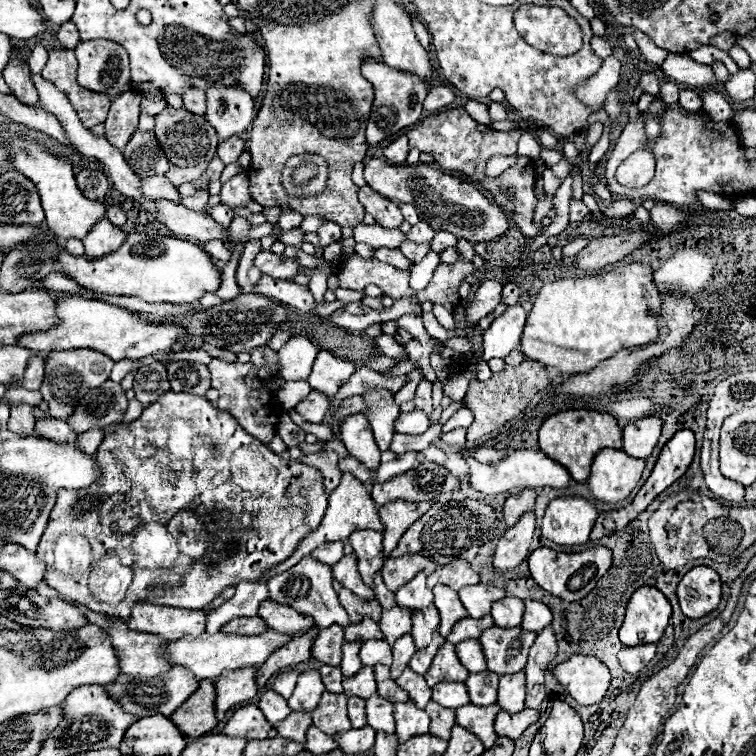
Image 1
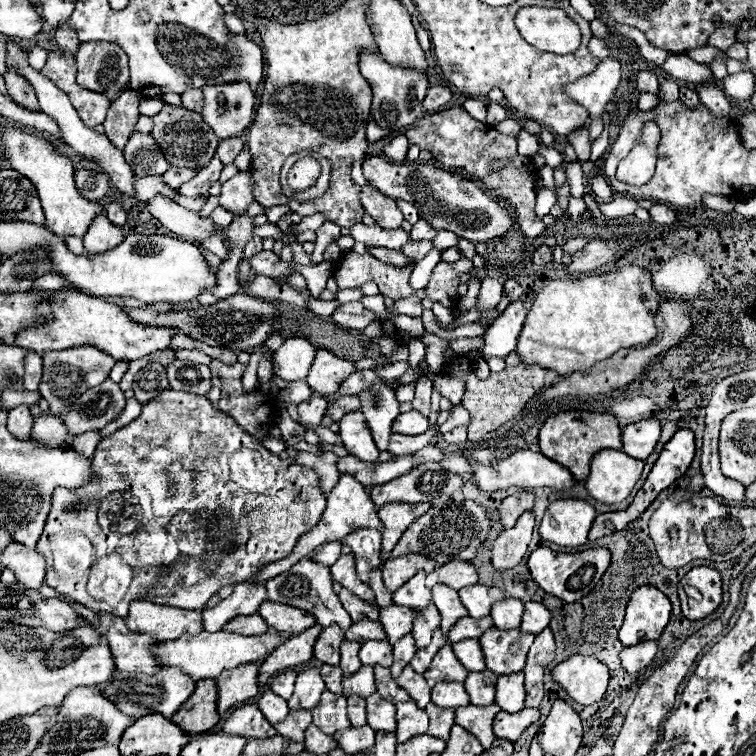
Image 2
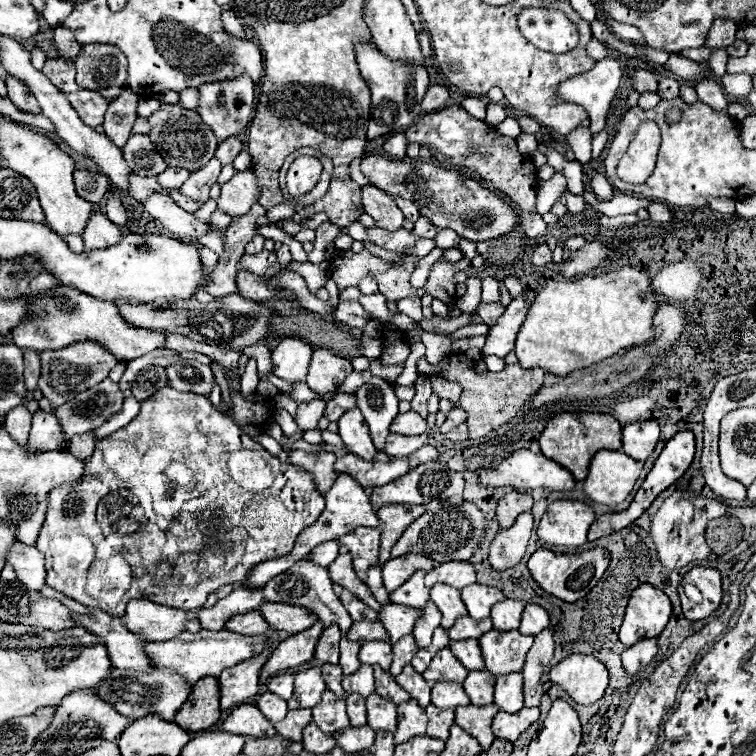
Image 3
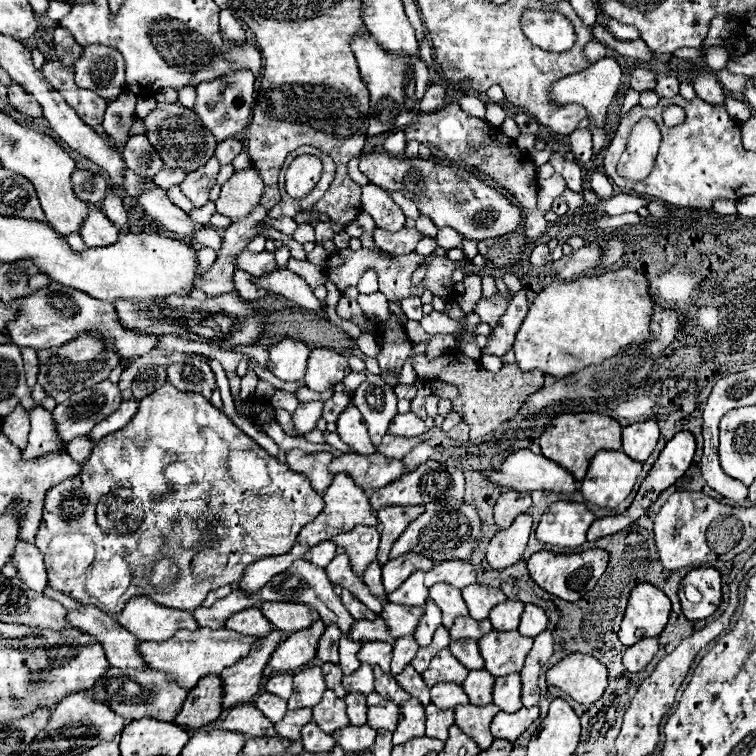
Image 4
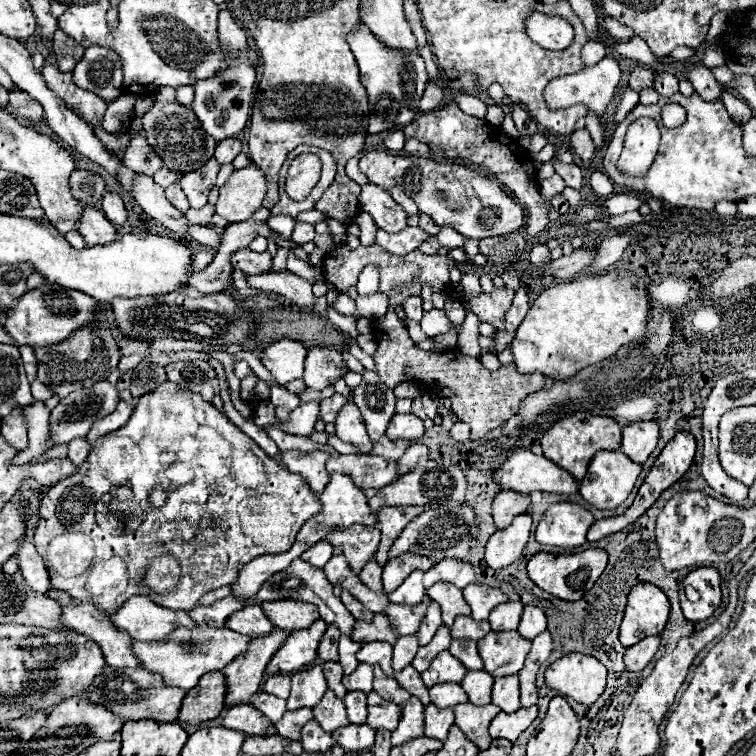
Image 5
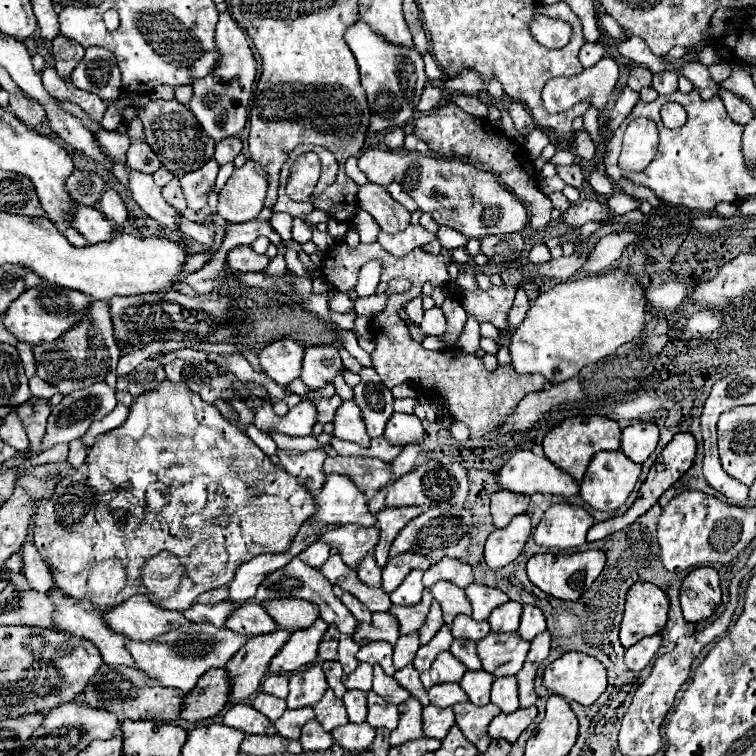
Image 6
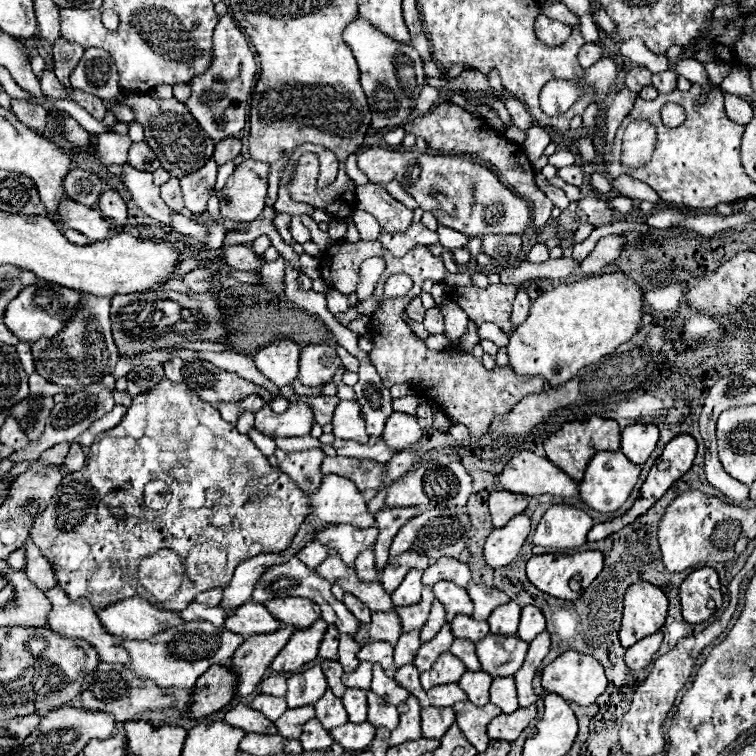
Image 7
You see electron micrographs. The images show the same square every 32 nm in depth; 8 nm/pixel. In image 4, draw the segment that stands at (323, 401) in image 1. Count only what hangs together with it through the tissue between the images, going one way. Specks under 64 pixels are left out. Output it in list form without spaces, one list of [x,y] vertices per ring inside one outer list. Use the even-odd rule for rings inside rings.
[[[316,400],[316,402],[300,404],[296,408],[296,412],[292,414],[292,422],[300,434],[306,434],[316,428],[316,422],[322,418],[322,406],[324,406],[324,402]]]

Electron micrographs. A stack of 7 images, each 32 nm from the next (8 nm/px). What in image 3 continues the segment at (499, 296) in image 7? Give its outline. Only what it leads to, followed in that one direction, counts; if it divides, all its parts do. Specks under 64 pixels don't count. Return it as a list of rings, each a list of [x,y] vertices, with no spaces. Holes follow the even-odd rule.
[[[496,302],[496,304],[482,304],[482,306],[478,308],[478,316],[480,316],[486,324],[494,324],[496,318],[498,318],[502,312],[504,312],[504,308],[500,306],[500,302]]]

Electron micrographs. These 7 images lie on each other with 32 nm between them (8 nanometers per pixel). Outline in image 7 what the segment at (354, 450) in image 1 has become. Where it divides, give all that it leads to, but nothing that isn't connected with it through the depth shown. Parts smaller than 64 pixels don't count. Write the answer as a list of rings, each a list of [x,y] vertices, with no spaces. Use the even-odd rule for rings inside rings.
[[[340,400],[340,404],[334,410],[332,426],[334,426],[334,436],[340,440],[354,440],[364,444],[370,438],[364,428],[360,406],[354,400]]]

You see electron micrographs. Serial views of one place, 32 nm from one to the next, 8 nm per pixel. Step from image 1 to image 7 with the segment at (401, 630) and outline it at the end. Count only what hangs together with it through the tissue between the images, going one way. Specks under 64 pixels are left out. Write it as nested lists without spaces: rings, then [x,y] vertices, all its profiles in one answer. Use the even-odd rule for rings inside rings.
[[[424,586],[424,594],[422,600],[416,606],[396,606],[392,608],[402,624],[402,632],[412,632],[412,630],[420,630],[420,626],[424,626],[428,614],[430,614],[430,606],[432,606],[434,598],[432,598],[432,588]]]

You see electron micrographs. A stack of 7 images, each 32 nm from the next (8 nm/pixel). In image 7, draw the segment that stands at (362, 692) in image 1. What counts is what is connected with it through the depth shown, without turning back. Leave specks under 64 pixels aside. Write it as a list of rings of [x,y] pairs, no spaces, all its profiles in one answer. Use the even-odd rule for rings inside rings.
[[[360,662],[360,666],[352,674],[344,674],[342,682],[346,688],[358,688],[358,690],[368,690],[372,680],[372,664],[370,662]]]

